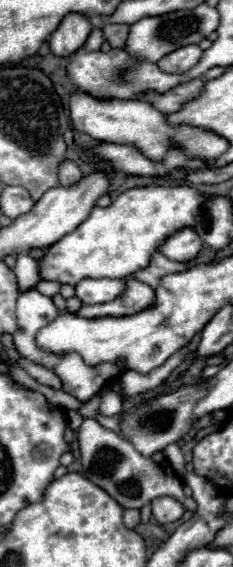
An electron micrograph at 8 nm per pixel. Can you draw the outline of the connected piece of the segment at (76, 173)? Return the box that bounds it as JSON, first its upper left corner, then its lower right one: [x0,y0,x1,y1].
[60,161,82,187]

